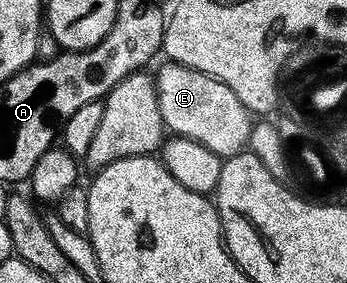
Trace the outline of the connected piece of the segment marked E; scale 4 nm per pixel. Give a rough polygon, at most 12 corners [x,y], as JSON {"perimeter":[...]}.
{"perimeter":[[163,61],[163,125],[220,157],[248,146],[253,115],[229,85]]}

